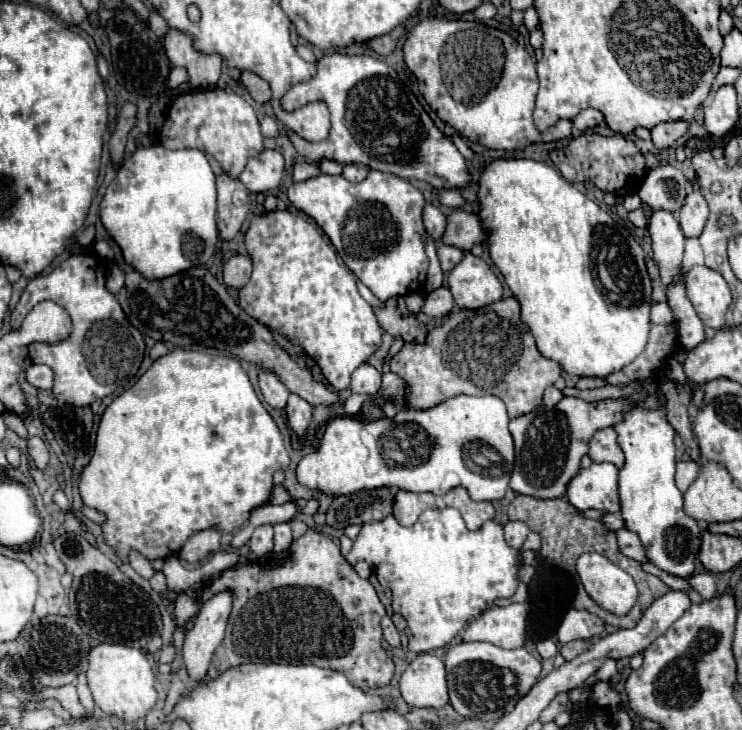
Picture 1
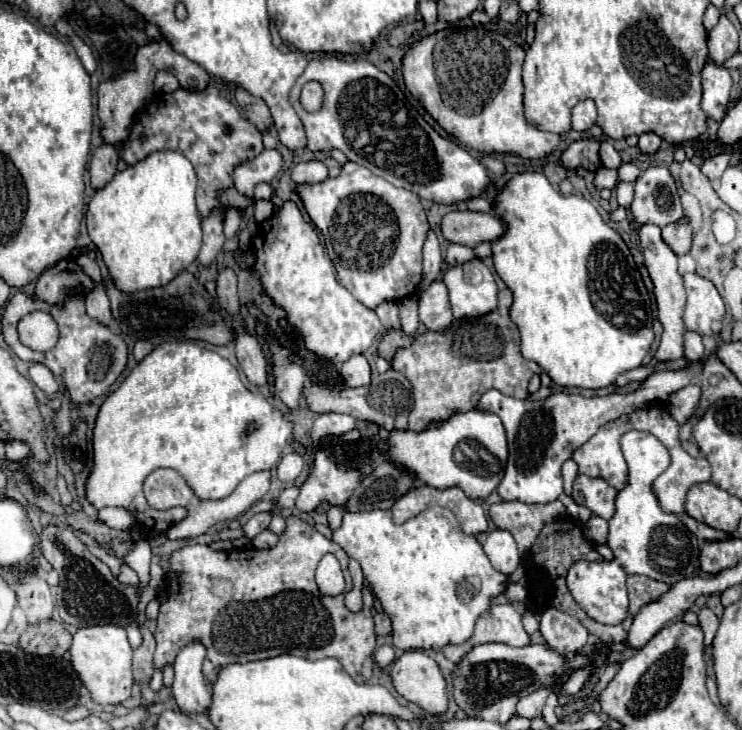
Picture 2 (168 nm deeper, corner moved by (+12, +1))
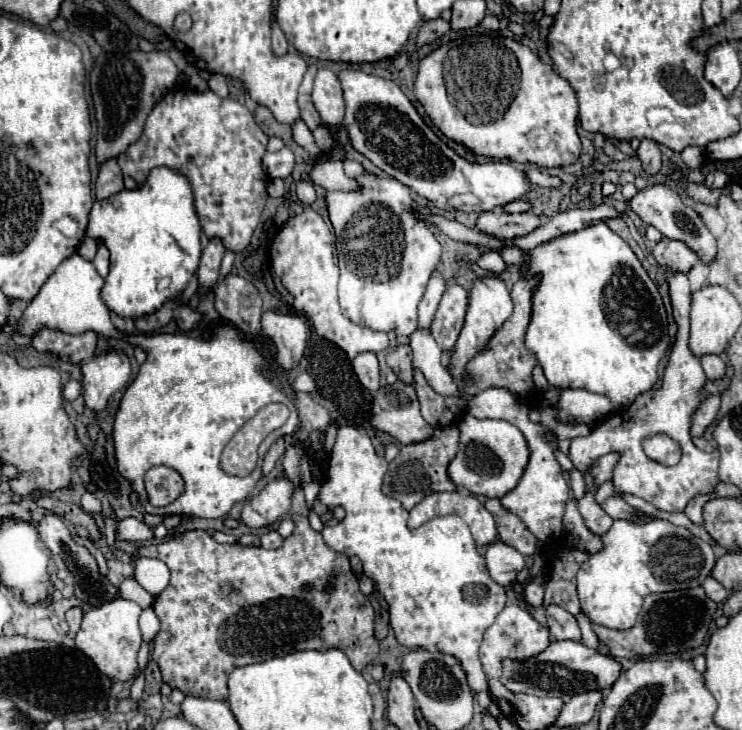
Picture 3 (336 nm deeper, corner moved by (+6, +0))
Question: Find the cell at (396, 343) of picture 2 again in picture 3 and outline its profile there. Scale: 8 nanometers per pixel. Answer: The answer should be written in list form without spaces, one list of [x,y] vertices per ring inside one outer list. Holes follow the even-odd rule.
[[[398,345],[388,357],[386,363],[396,373],[396,377],[408,385],[414,385],[414,369],[412,369],[412,353],[410,345]]]

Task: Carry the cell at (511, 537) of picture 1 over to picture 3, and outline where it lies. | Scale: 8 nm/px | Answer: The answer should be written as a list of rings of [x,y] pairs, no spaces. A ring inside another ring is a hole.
[[[496,541],[488,545],[486,567],[488,567],[490,577],[498,585],[510,587],[516,583],[516,575],[524,569],[524,557],[516,549],[504,545],[502,541]]]

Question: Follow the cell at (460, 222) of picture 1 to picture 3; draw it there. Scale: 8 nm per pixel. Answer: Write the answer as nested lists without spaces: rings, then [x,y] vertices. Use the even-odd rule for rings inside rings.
[[[486,211],[478,217],[476,227],[488,235],[494,235],[498,239],[514,239],[520,235],[532,233],[536,227],[540,227],[546,219],[542,215],[534,213],[518,213],[510,215],[504,211]]]

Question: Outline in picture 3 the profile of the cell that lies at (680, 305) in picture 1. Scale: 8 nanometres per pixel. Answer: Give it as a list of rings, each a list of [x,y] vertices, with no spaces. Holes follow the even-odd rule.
[[[718,355],[702,357],[702,369],[704,369],[706,377],[712,379],[712,381],[724,379],[724,375],[726,375],[726,363]]]

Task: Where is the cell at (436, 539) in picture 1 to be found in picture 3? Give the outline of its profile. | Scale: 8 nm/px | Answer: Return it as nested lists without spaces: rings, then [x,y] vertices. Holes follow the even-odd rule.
[[[350,425],[338,429],[338,437],[330,455],[328,479],[320,489],[320,501],[328,507],[344,507],[346,516],[337,526],[325,526],[321,532],[323,539],[336,553],[360,557],[364,565],[364,575],[376,583],[378,591],[384,595],[390,607],[390,627],[394,629],[394,635],[402,645],[410,649],[420,647],[426,651],[444,651],[454,655],[468,673],[470,687],[476,693],[488,691],[488,679],[478,657],[478,647],[482,643],[484,631],[504,609],[506,591],[488,575],[484,557],[478,553],[468,525],[458,515],[436,517],[420,525],[418,529],[408,529],[408,511],[402,509],[402,503],[398,499],[382,493],[386,469],[388,461],[376,455],[372,441],[366,435]]]

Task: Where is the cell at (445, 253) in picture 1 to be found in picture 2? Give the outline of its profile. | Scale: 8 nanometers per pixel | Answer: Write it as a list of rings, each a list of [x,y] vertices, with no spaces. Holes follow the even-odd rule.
[[[450,244],[448,250],[446,250],[444,262],[446,262],[448,266],[456,266],[456,264],[464,264],[464,262],[468,262],[468,260],[472,260],[472,258],[474,258],[472,248],[462,246],[462,244]]]

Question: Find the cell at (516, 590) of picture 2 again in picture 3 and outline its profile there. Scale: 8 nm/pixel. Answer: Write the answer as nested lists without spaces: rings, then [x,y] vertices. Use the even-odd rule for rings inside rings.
[[[530,581],[524,587],[524,597],[532,607],[540,607],[542,599],[544,599],[544,587],[540,583],[536,583],[536,581]]]

